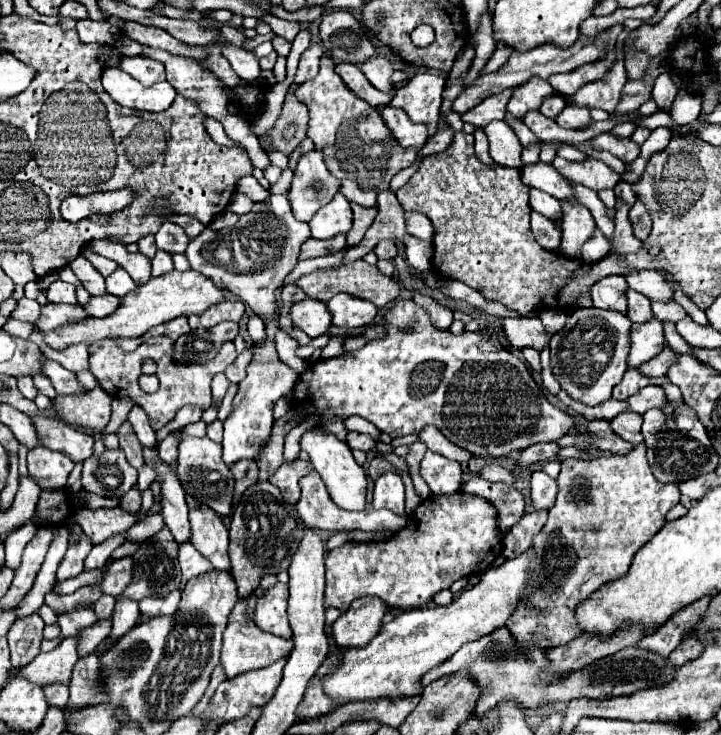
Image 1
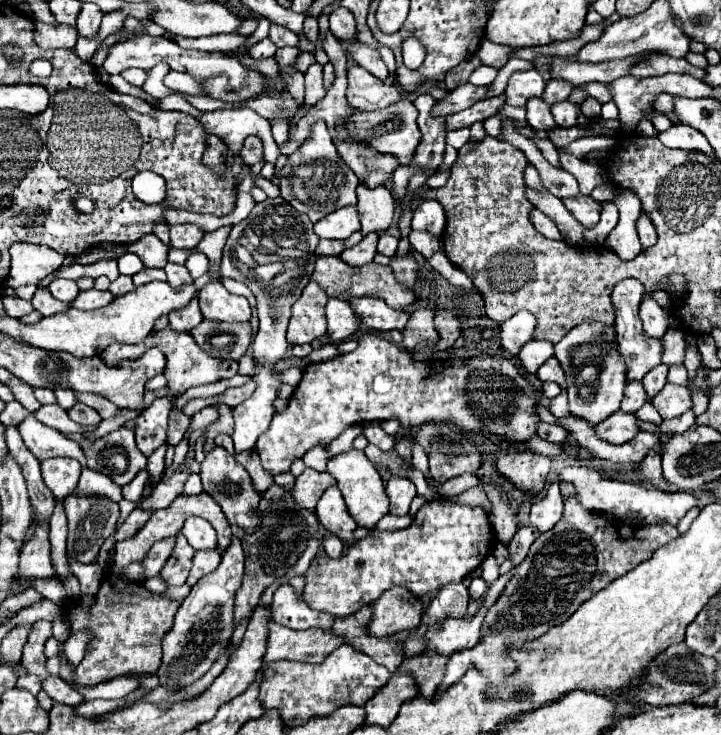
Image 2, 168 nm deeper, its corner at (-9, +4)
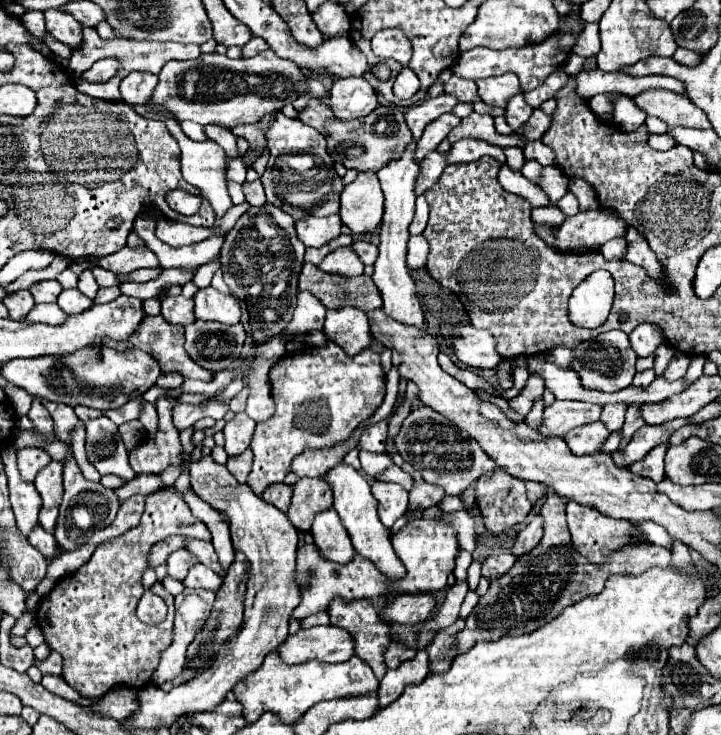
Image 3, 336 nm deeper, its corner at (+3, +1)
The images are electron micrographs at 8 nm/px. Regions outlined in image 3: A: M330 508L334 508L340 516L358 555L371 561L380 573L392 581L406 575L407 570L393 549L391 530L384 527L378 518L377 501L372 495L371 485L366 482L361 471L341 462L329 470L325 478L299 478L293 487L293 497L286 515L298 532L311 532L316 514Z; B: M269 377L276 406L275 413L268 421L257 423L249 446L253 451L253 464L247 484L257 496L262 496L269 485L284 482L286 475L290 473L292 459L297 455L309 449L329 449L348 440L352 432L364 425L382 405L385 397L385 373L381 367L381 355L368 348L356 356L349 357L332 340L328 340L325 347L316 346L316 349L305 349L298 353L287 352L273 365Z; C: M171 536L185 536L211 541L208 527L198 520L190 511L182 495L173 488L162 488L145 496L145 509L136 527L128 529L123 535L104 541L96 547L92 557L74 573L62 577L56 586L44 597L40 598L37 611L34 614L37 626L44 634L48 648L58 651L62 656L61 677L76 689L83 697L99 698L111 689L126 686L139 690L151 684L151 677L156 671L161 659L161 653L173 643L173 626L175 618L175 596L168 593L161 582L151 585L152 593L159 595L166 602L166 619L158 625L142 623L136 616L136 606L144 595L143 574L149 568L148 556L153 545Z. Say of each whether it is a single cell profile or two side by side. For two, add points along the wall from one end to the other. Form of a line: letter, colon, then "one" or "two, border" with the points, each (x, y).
A: two, border (325, 478), (332, 490), (333, 507)
B: one
C: one

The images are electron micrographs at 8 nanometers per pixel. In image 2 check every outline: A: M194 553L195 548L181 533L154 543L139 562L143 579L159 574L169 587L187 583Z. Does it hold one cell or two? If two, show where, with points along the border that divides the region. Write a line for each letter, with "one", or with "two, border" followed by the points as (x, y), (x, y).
A: two, border (175, 537), (174, 545), (159, 573)

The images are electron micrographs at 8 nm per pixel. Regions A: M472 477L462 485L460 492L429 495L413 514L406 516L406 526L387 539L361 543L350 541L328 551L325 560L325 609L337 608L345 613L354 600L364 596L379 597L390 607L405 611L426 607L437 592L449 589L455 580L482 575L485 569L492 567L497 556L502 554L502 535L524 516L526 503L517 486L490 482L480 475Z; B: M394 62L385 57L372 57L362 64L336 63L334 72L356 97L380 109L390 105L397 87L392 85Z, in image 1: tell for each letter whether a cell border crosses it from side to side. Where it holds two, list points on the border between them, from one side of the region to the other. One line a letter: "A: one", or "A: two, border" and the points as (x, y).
A: two, border (461, 491), (482, 497), (494, 508), (496, 528), (502, 534)
B: two, border (358, 65), (362, 73), (377, 88), (386, 92), (394, 92)

